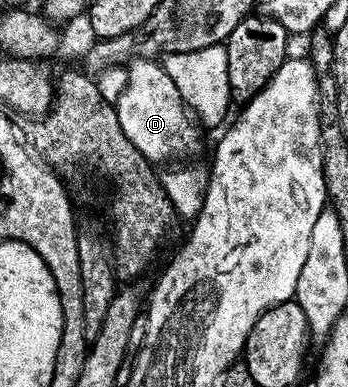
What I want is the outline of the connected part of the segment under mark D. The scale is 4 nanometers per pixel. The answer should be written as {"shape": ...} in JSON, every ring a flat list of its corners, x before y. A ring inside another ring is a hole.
{"shape":[[136,57,126,69,127,87,113,105,117,120,121,120,121,132,125,132,133,148,137,148,137,152,141,152,151,164,156,164,162,158,179,160,182,154,193,153,199,146,200,127,184,106,183,97,177,92,167,71,158,61,141,57]]}

